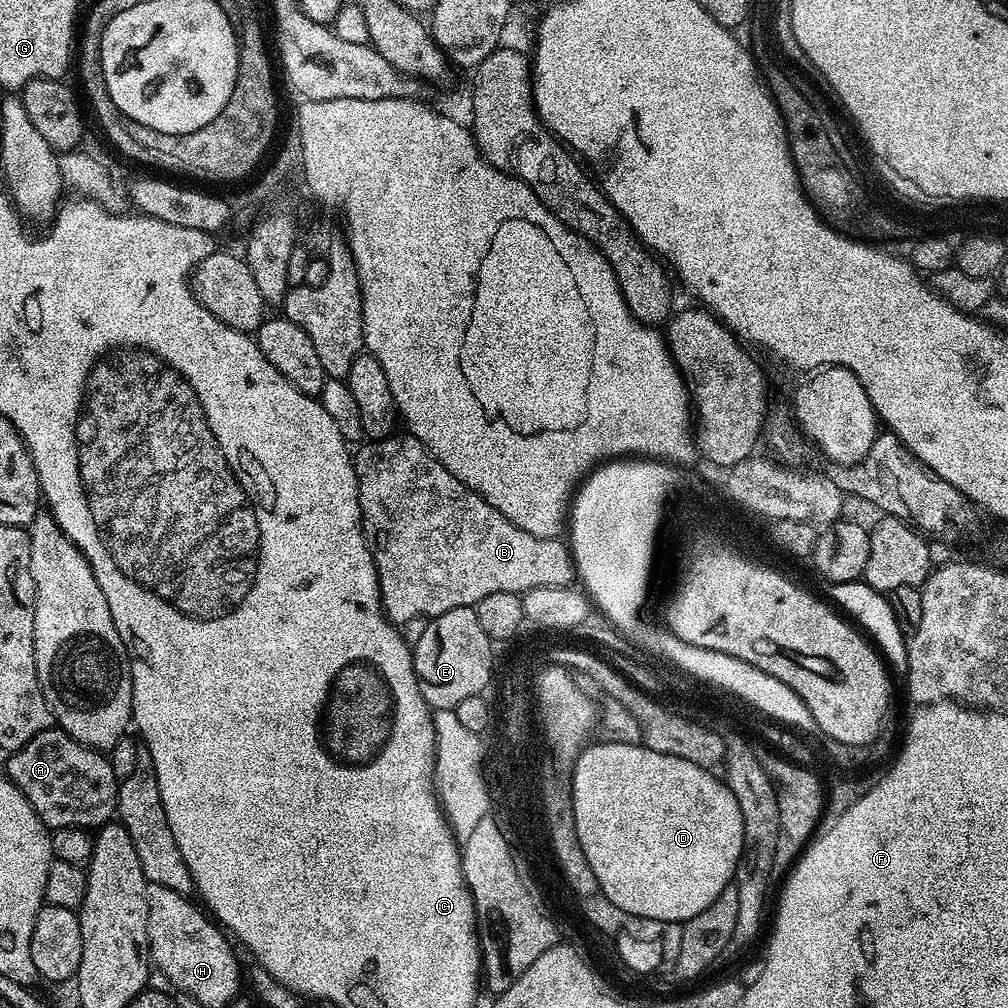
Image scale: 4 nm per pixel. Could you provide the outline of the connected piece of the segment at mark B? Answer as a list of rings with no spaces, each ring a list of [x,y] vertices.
[[[393,434],[387,440],[361,443],[359,445],[359,448],[361,447],[360,453],[357,451],[354,456],[364,534],[368,537],[368,546],[372,550],[372,557],[376,563],[380,605],[384,607],[385,616],[393,624],[401,626],[410,618],[418,618],[419,616],[431,618],[438,614],[446,614],[446,610],[470,608],[478,602],[482,602],[482,598],[486,598],[490,594],[498,594],[499,592],[523,594],[535,588],[566,588],[573,583],[572,556],[568,553],[569,545],[567,543],[564,545],[563,539],[551,540],[550,538],[538,538],[534,534],[526,534],[526,530],[514,526],[514,522],[510,522],[510,518],[506,518],[498,510],[494,510],[494,506],[490,506],[490,502],[483,500],[474,490],[470,490],[470,486],[466,486],[458,478],[454,478],[454,474],[450,474],[450,470],[446,470],[446,466],[442,466],[442,462],[438,462],[438,458],[434,458],[428,453],[428,448],[418,437],[411,434],[400,435]]]

